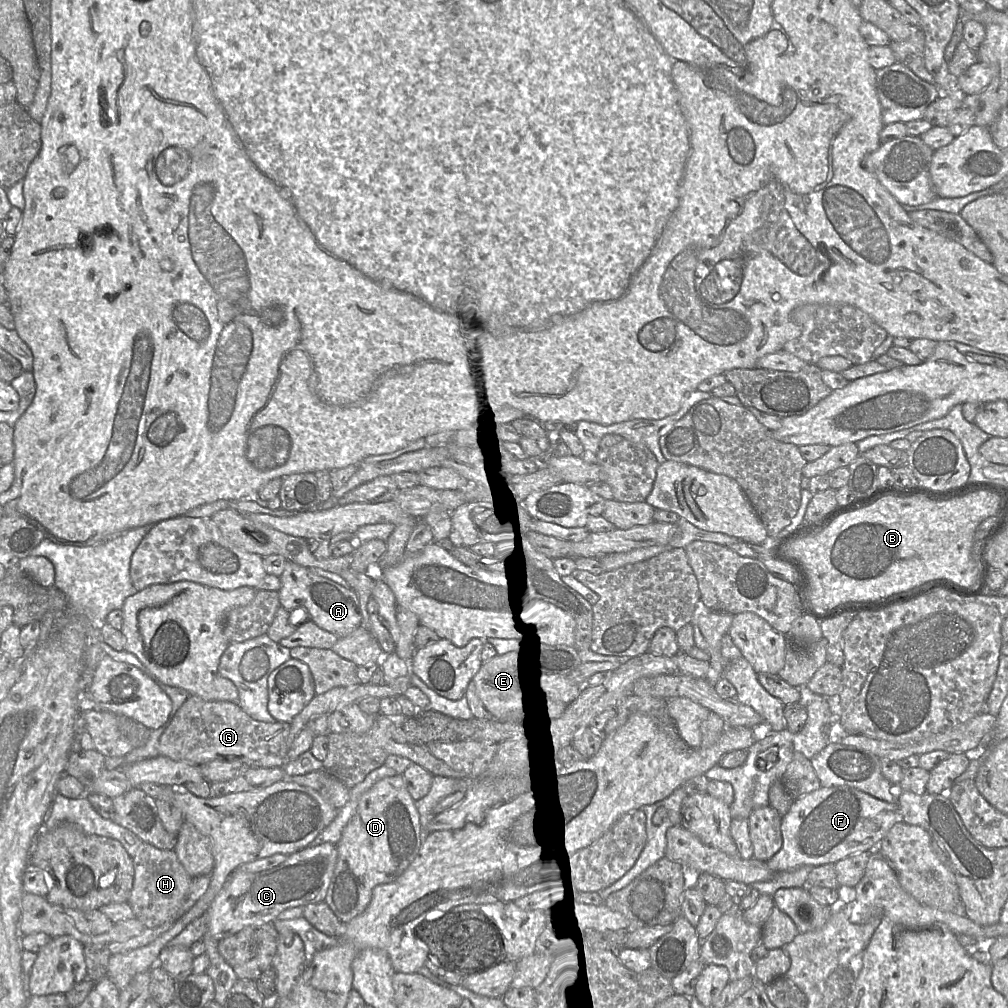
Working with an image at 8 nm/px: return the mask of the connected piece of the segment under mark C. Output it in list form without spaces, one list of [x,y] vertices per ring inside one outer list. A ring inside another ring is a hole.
[[[323,843],[290,854],[281,864],[261,872],[237,869],[206,911],[207,933],[215,940],[221,940],[250,925],[273,923],[288,908],[324,901],[337,856],[336,845]]]

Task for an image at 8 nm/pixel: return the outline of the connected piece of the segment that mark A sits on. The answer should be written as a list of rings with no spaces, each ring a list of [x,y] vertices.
[[[289,560],[279,578],[281,586],[278,594],[283,608],[287,610],[304,608],[309,613],[311,621],[338,638],[345,637],[360,627],[359,599],[352,588],[345,588],[328,578],[314,574],[309,568]]]

